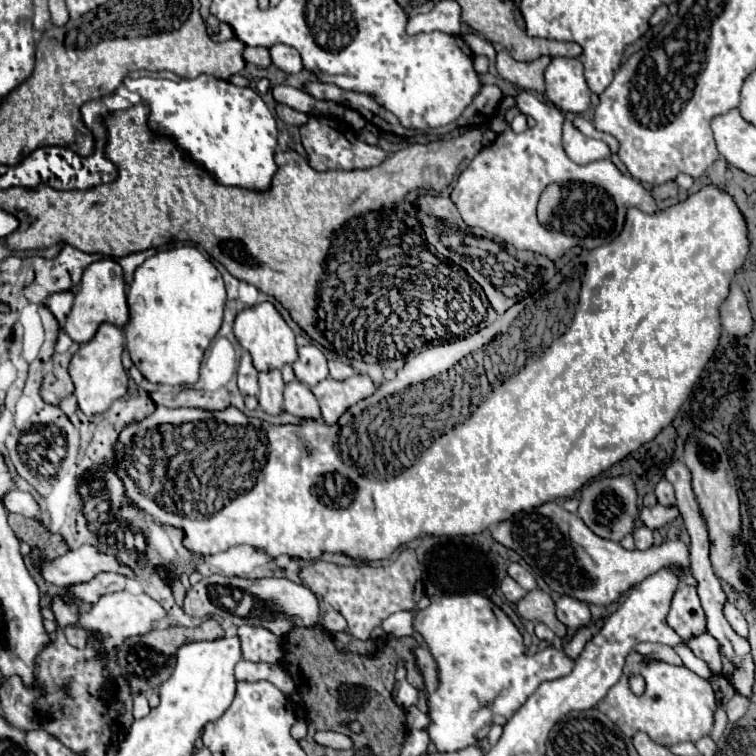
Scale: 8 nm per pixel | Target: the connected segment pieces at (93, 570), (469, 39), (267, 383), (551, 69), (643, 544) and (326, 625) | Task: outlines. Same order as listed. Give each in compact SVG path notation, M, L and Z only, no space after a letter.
M82 545L80 549L68 551L66 555L54 561L44 559L42 563L38 563L38 571L42 573L46 581L54 585L84 583L102 571L112 571L112 573L120 573L126 577L134 577L132 567L124 565L116 555L102 553L92 545Z
M464 33L462 37L464 37L466 45L470 45L472 53L474 53L474 55L486 55L486 57L490 59L490 65L492 65L492 69L494 69L496 51L494 51L492 43L490 43L490 41L486 41L486 39L482 39L482 37L480 37L480 35L476 35L476 33Z
M278 369L260 373L258 403L268 415L282 413L282 391L284 391L284 381L282 381L282 375Z
M554 57L546 67L546 97L562 113L582 113L590 107L592 91L584 79L580 59Z
M638 527L632 535L634 535L634 541L636 541L636 549L640 549L640 551L652 547L652 543L654 543L652 531L648 527Z
M335 610L328 611L320 621L323 628L329 632L346 631L346 619Z

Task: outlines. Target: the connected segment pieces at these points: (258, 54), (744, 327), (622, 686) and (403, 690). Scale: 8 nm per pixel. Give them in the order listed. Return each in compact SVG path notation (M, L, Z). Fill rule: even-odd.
M246 47L244 51L244 59L252 65L256 65L258 69L266 69L272 63L270 51L268 49L254 49L254 47Z
M736 281L730 283L730 293L720 305L720 323L722 329L728 331L732 337L746 335L752 329L752 317L746 305L746 297Z
M632 651L626 659L624 673L620 681L606 693L598 709L610 717L628 737L636 731L644 731L654 743L670 747L676 743L692 741L710 735L714 727L714 711L716 711L716 695L708 679L698 677L694 671L676 665L668 665L664 661L650 661L642 663L644 657ZM632 675L642 675L646 681L646 689L642 695L634 695L630 691L628 679ZM658 697L658 699L656 699Z
M398 679L396 685L394 685L394 691L392 691L392 699L394 699L402 709L408 709L408 707L416 705L416 701L418 701L418 691L416 691L406 679Z

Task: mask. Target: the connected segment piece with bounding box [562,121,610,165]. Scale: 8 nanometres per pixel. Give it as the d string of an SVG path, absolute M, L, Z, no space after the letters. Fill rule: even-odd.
M572 121L564 123L564 135L562 135L562 143L564 143L564 151L566 155L578 163L578 165L586 165L598 159L608 159L610 157L610 149L604 141L596 141L590 139L586 135L582 135Z

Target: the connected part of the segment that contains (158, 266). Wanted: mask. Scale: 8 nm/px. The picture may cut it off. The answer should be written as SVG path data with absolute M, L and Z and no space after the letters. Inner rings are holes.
M190 245L164 249L146 259L134 273L134 281L128 289L130 321L124 327L126 347L134 365L150 383L162 385L192 385L198 381L198 367L202 355L222 325L222 309L226 301L226 289L218 269Z

